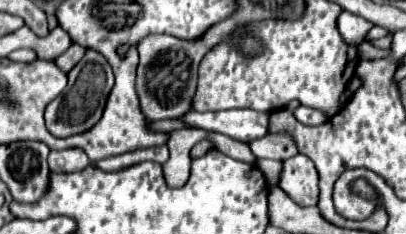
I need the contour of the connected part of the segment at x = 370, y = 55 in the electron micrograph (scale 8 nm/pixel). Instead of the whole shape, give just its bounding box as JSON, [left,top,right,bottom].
[358,41,390,61]

